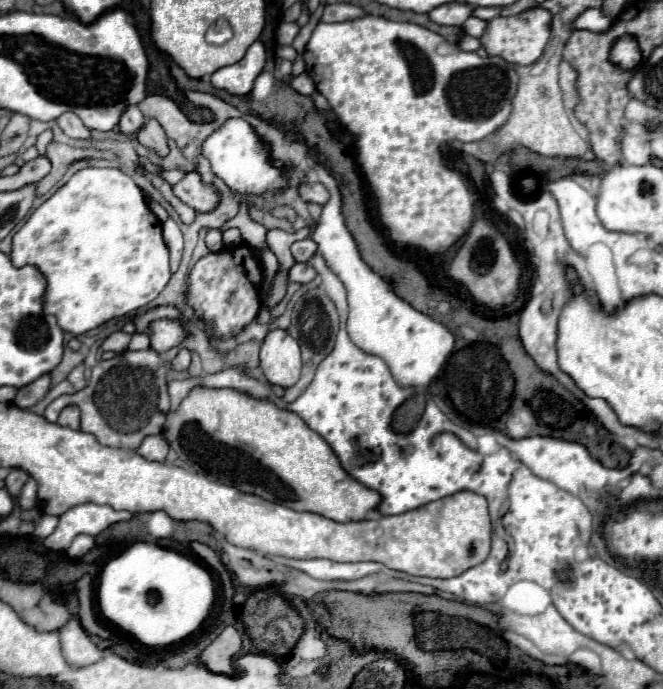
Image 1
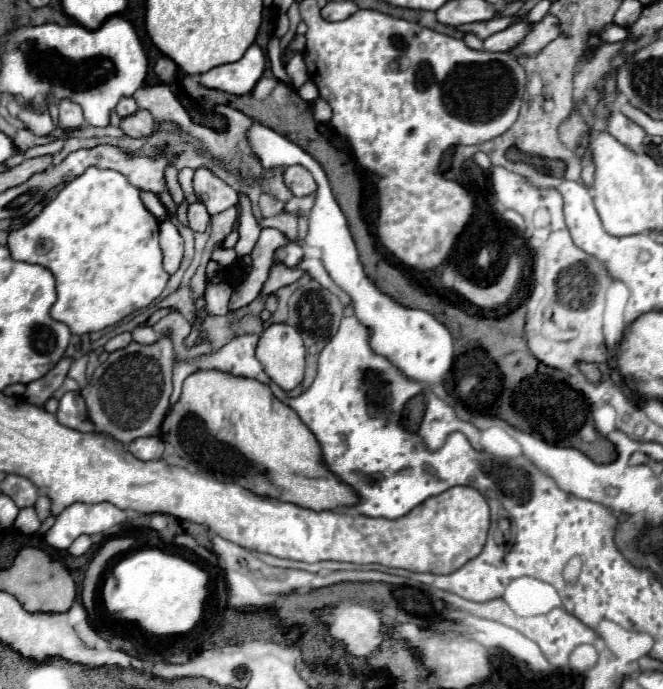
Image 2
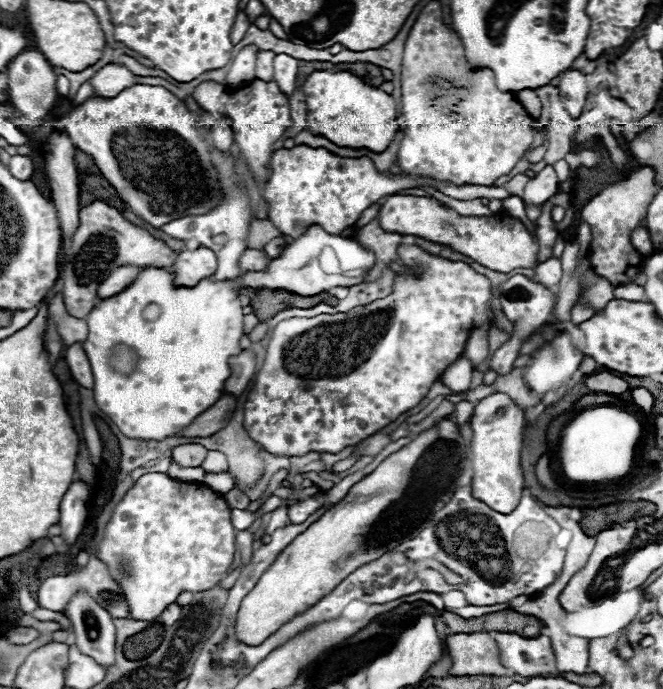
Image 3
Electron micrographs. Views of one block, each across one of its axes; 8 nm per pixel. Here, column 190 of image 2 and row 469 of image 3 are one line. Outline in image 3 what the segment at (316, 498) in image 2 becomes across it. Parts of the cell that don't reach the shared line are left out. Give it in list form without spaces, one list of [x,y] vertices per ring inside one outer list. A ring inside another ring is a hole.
[[[442,420],[436,426],[420,432],[410,444],[390,454],[374,472],[356,482],[348,494],[328,508],[320,520],[310,524],[306,532],[298,534],[278,556],[278,560],[260,576],[254,590],[242,600],[236,616],[236,636],[244,644],[262,644],[266,636],[272,636],[280,626],[290,622],[296,614],[312,608],[326,594],[330,594],[350,572],[376,560],[378,556],[394,550],[408,538],[414,538],[422,528],[428,526],[430,518],[448,504],[456,492],[456,480],[462,466],[462,436],[452,420]]]

